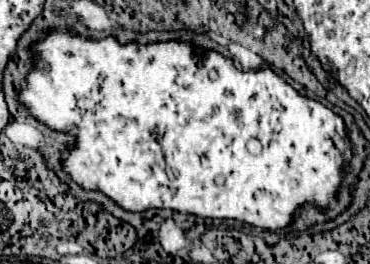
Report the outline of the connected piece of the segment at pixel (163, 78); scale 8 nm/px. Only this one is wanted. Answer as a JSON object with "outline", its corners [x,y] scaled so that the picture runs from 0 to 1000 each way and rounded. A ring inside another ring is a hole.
{"outline":[[[138,114],[122,129],[122,152],[100,159],[89,174],[95,227],[89,265],[73,288],[68,333],[51,348],[51,379],[78,409],[78,424],[116,470],[127,470],[143,492],[181,500],[192,470],[214,485],[208,538],[192,568],[192,583],[176,606],[176,644],[192,659],[192,674],[224,705],[284,727],[295,750],[305,750],[322,780],[332,780],[349,803],[386,803],[397,788],[462,788],[500,811],[532,811],[543,826],[630,826],[668,841],[678,856],[700,856],[716,871],[754,871],[770,864],[786,841],[786,818],[803,788],[814,788],[824,765],[846,765],[862,788],[889,788],[905,727],[916,712],[916,689],[927,674],[927,583],[905,530],[927,530],[932,561],[932,621],[949,606],[949,553],[932,508],[932,470],[922,439],[862,394],[857,379],[814,364],[803,341],[792,341],[770,303],[759,303],[749,280],[738,280],[727,258],[716,265],[678,265],[678,273],[646,273],[619,220],[603,220],[586,197],[554,197],[527,189],[500,159],[435,159],[435,167],[338,167],[327,174],[311,144],[278,144],[268,159],[241,144],[197,136],[186,114]],[[673,523],[695,523],[705,538],[705,576],[678,583],[668,568]]]}

